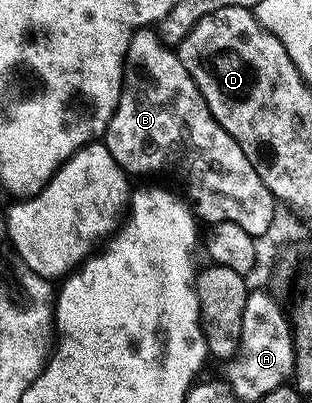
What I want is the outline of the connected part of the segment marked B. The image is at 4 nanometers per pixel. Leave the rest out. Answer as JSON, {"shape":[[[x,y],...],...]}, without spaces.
{"shape":[[[138,29],[133,32],[125,54],[125,76],[121,82],[119,105],[107,125],[103,142],[111,157],[115,157],[117,164],[130,176],[149,175],[152,171],[177,167],[185,186],[184,194],[202,224],[231,221],[231,225],[239,225],[255,237],[267,232],[275,204],[271,189],[263,185],[263,177],[255,173],[255,165],[251,165],[247,153],[239,149],[239,141],[235,141],[235,137],[215,121],[193,78],[187,69],[183,69],[183,61],[179,61],[176,50],[162,43],[156,30]]]}

